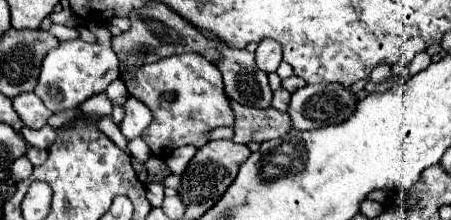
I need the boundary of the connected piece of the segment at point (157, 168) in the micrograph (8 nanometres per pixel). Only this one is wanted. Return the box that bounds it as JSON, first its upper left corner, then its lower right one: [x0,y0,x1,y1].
[145,156,171,175]

